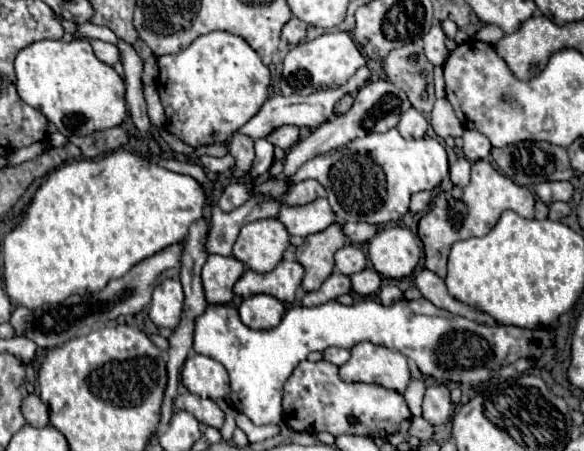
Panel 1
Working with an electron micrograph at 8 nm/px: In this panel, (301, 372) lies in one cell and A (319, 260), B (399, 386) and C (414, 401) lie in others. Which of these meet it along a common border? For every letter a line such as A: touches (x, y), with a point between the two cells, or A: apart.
A: apart
B: touches (367, 383)
C: touches (407, 405)

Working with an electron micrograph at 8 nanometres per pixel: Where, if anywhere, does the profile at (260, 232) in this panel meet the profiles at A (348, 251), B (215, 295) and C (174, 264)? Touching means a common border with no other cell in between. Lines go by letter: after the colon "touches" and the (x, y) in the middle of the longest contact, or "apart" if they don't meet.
A: apart
B: touches (239, 260)
C: apart

